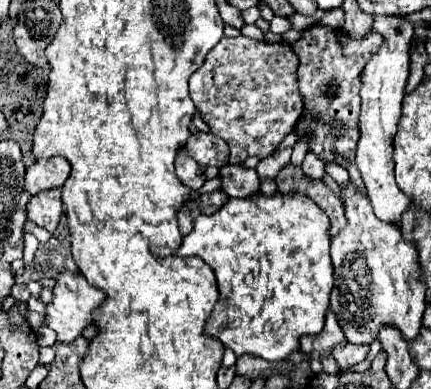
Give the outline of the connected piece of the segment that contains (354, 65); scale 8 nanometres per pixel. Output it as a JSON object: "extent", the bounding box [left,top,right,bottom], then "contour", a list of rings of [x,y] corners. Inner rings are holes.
{"extent":[291,23,381,161],"contour":[[[317,23],[311,29],[305,29],[301,39],[291,45],[291,49],[301,61],[299,91],[305,99],[305,115],[301,117],[301,125],[297,133],[301,137],[307,129],[311,129],[309,151],[319,155],[323,161],[335,161],[333,149],[339,151],[345,159],[353,161],[353,151],[359,135],[357,123],[359,123],[361,73],[379,45],[381,45],[381,35],[373,29],[363,39],[353,39],[345,35],[341,29],[333,29],[323,23]],[[331,81],[339,83],[339,91],[333,99],[327,99],[327,89]]]}

